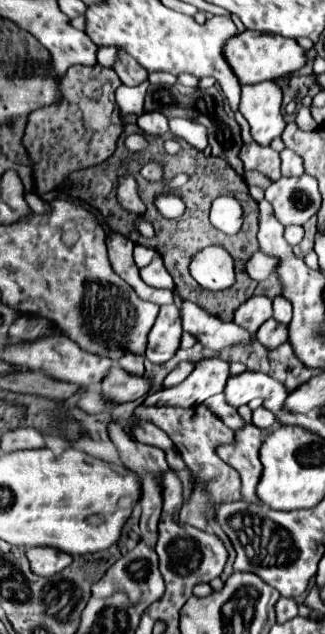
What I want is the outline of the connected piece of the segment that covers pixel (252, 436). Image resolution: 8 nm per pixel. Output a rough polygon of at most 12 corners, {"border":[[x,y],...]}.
{"border":[[255,425],[233,431],[217,455],[235,467],[245,501],[257,503],[263,433]]}

